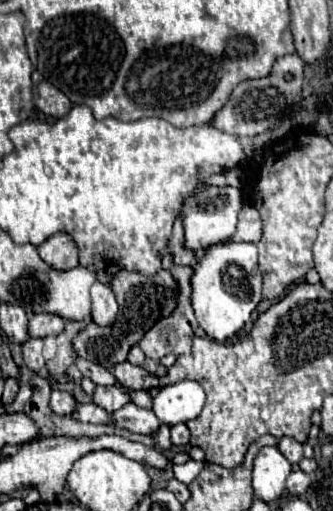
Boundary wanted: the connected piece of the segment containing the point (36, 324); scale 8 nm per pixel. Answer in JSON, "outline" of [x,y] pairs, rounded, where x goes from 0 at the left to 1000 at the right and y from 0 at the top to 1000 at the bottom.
{"outline":[[[99,616],[87,624],[93,659],[171,659],[195,640],[195,628],[171,616]]]}

